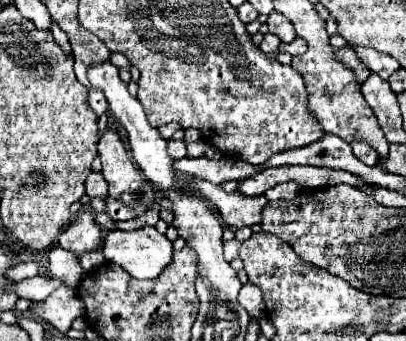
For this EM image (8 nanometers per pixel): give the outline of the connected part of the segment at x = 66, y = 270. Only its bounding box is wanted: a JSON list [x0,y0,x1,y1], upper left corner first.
[48,246,84,288]

